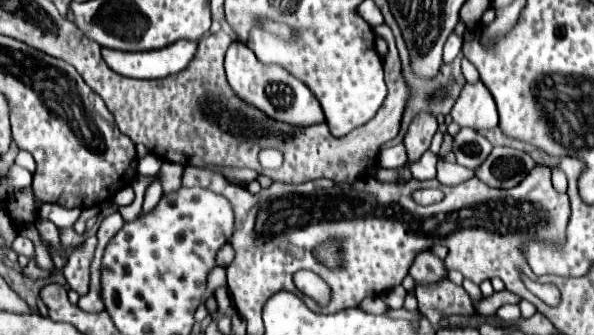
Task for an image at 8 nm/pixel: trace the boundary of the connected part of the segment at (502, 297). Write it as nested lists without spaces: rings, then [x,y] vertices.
[[[504,289],[504,291],[494,293],[492,297],[486,297],[480,303],[474,303],[474,305],[476,305],[476,313],[480,313],[480,315],[494,315],[502,305],[506,305],[506,303],[518,303],[518,301],[520,301],[518,295],[514,295],[514,293],[510,293],[510,291]]]

